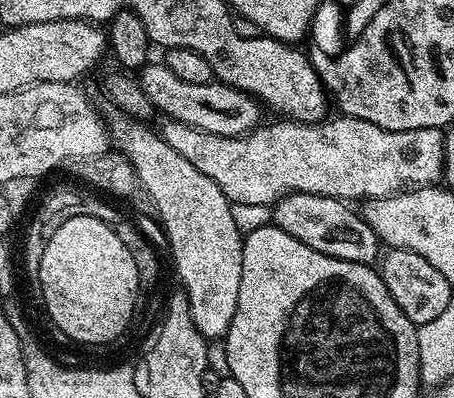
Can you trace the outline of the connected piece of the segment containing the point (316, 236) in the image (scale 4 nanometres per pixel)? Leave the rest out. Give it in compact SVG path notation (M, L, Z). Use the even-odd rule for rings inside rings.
M313 193L283 195L272 209L274 225L289 232L294 239L308 244L314 251L341 260L372 265L380 257L381 243L366 218L355 213L342 199L325 197Z

